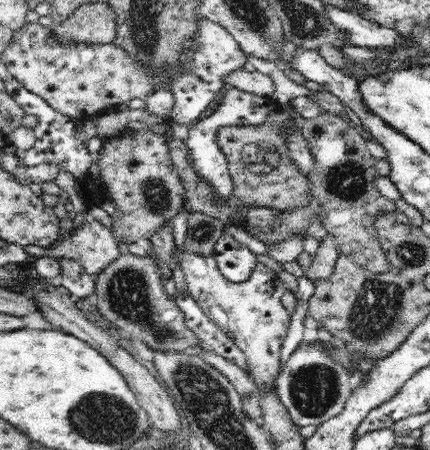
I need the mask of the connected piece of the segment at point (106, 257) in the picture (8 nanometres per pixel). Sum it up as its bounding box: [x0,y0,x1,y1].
[23,219,123,275]

